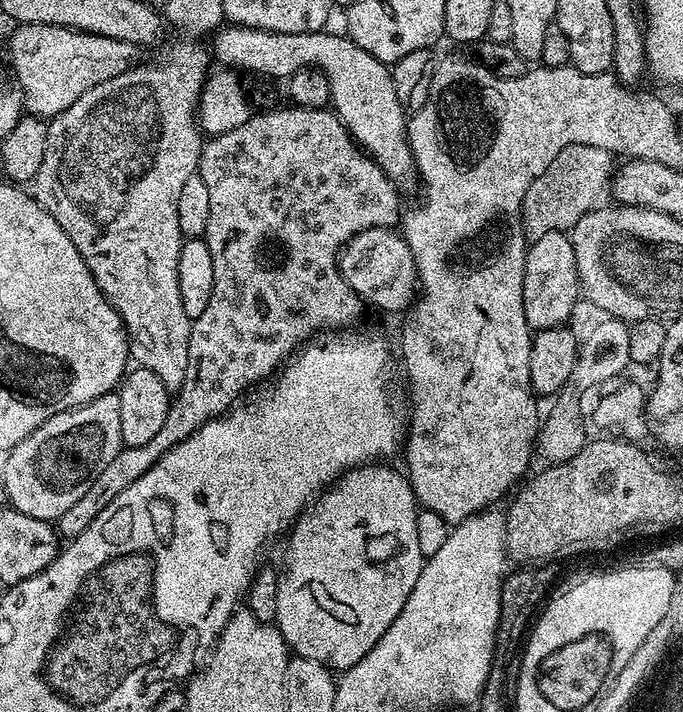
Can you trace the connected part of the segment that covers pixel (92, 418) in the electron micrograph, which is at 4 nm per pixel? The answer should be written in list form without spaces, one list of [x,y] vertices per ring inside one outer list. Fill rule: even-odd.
[[[116,394],[100,396],[81,408],[61,412],[54,422],[34,430],[30,438],[22,438],[3,457],[7,503],[30,518],[55,522],[94,486],[98,474],[110,466],[110,458],[118,455],[121,430],[120,398]]]

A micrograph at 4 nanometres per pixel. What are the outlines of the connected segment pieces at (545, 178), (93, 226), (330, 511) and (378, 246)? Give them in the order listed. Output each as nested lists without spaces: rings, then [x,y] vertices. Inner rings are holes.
[[[581,142],[579,144],[571,144],[566,146],[558,154],[558,158],[554,158],[554,162],[550,162],[550,166],[541,176],[537,176],[536,180],[530,186],[530,190],[526,190],[526,198],[520,203],[520,223],[523,227],[525,237],[535,238],[547,231],[560,231],[567,233],[578,222],[578,218],[582,218],[587,212],[591,212],[597,207],[600,196],[600,190],[605,189],[606,183],[614,172],[613,153],[607,148],[600,147],[595,142]]]
[[[176,44],[164,64],[137,62],[122,74],[86,90],[74,106],[51,117],[46,128],[46,154],[42,154],[42,166],[38,166],[34,181],[34,199],[74,242],[87,275],[89,272],[96,279],[103,299],[124,323],[129,354],[139,367],[149,368],[165,382],[186,378],[193,320],[186,314],[186,306],[182,306],[178,278],[182,247],[178,197],[182,186],[197,175],[200,167],[202,133],[194,117],[200,92],[210,75],[208,60],[210,64],[205,45]]]
[[[400,474],[396,480],[396,488],[390,481],[384,480],[380,484],[380,496],[328,496],[323,497],[324,508],[309,507],[301,512],[299,520],[292,525],[287,533],[288,549],[284,552],[284,572],[279,573],[276,582],[276,619],[275,627],[284,636],[284,642],[295,655],[302,658],[317,660],[320,664],[327,664],[329,669],[347,670],[353,668],[360,659],[370,651],[386,634],[386,630],[398,618],[402,606],[406,606],[406,598],[410,598],[410,590],[414,590],[414,582],[418,582],[418,574],[424,569],[425,556],[418,550],[418,530],[416,529],[416,513],[418,501],[408,483],[407,475]]]
[[[372,227],[352,236],[337,257],[340,275],[357,297],[384,312],[405,311],[416,294],[416,267],[403,235],[392,228]]]

